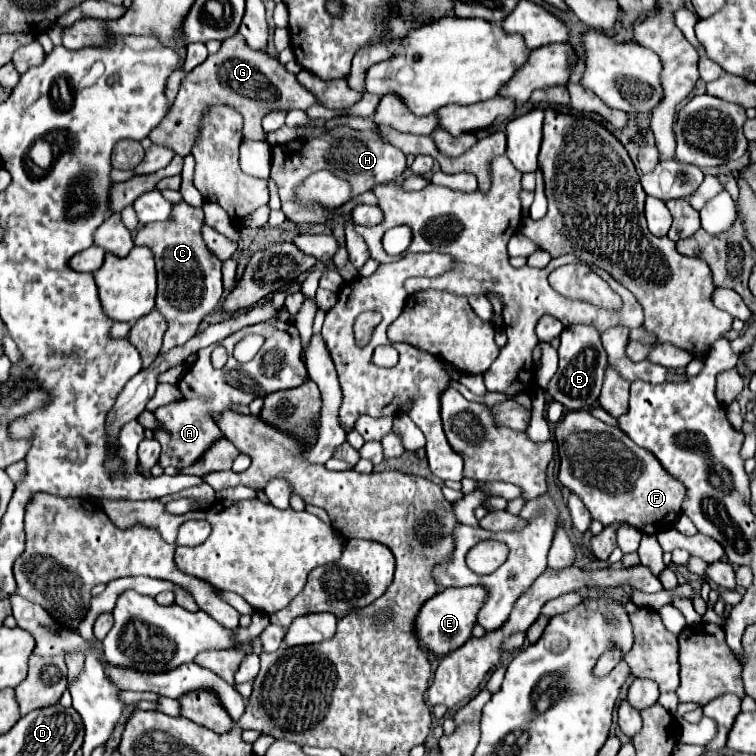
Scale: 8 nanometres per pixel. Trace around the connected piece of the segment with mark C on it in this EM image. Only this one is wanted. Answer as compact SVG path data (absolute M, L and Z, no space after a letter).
M184 200L174 204L172 218L168 222L150 222L142 226L136 234L136 246L146 246L152 250L158 272L158 296L156 308L168 320L168 332L164 334L162 354L188 342L202 322L204 316L214 312L222 300L222 262L206 248L200 228L204 224L202 208L194 208Z

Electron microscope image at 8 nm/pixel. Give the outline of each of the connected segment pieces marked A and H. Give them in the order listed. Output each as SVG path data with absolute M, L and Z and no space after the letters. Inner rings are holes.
M268 320L262 324L254 324L254 326L244 326L240 332L234 332L228 338L224 338L222 346L228 350L230 358L222 370L214 370L210 364L210 354L212 354L214 346L216 344L202 348L198 352L196 364L190 368L190 372L178 384L182 388L184 400L172 402L154 412L154 416L158 418L158 424L160 424L154 430L154 436L162 444L162 454L160 454L162 468L190 466L212 446L214 440L218 440L222 436L218 426L212 426L212 412L224 412L224 410L228 410L228 406L232 402L250 404L250 400L254 400L254 396L266 396L270 392L296 388L308 380L306 364L300 358L302 356L300 334L292 322ZM250 332L264 334L265 343L250 362L236 362L232 356L232 350L234 350L234 344L238 342L238 334L250 334Z
M346 124L326 128L322 136L312 136L312 138L296 138L286 144L278 144L272 148L272 180L278 186L278 194L282 200L282 210L288 216L288 220L296 224L324 224L330 218L334 218L334 212L324 212L317 205L301 206L294 202L292 192L294 188L312 172L316 170L328 170L336 174L338 178L344 178L352 186L352 198L372 190L378 184L388 184L396 182L402 172L406 170L406 156L402 150L396 146L382 142L382 140L372 140L368 132L354 130Z

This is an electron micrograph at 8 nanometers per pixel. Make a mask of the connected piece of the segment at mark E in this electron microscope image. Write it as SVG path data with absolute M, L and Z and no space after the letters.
M468 586L468 588L446 588L432 596L416 614L416 640L424 650L434 654L450 654L462 644L466 644L472 636L472 626L476 622L476 612L484 604L486 590L482 586Z

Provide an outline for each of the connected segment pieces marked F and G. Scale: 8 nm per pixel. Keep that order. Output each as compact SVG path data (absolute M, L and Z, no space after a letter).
M588 410L568 412L558 422L554 434L556 434L556 442L558 442L558 454L562 460L558 480L584 502L584 506L590 510L594 520L601 522L604 527L615 521L623 521L638 528L644 534L658 534L666 528L674 528L674 524L680 516L680 506L682 506L686 490L676 478L672 478L660 466L658 458L652 452L636 446L622 430L600 422Z
M236 32L232 38L226 38L222 42L222 46L216 54L210 54L206 58L206 62L202 62L196 70L192 70L184 76L172 110L152 130L152 134L148 138L154 144L172 148L180 156L190 154L190 150L196 142L196 136L200 132L202 116L214 104L226 104L226 106L232 106L236 112L240 112L244 118L242 136L260 140L260 120L268 112L292 110L292 108L306 110L308 106L316 104L316 100L304 86L298 84L296 76L290 74L276 58L268 56L262 50L252 50L244 42L244 38Z

